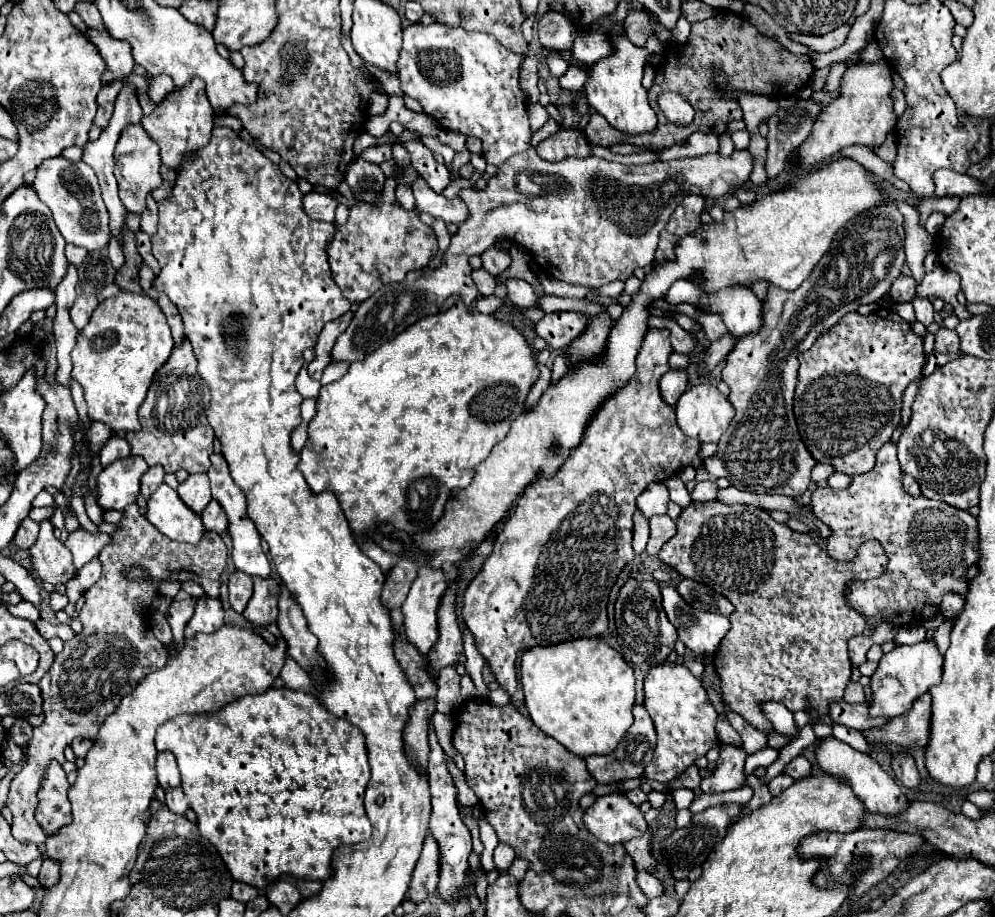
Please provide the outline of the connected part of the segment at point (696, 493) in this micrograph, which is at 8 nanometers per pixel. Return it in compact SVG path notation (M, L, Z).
M701 481L695 485L691 497L693 501L715 501L719 493L719 487L715 481Z

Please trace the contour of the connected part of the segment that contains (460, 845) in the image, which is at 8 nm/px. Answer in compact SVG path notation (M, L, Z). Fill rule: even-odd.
M431 729L429 733L429 745L431 745L431 753L429 753L429 787L431 787L431 835L435 837L435 841L439 843L439 891L443 893L445 899L449 899L451 893L455 893L457 885L463 883L463 875L469 867L467 857L471 853L471 833L465 827L465 823L459 817L459 807L457 807L457 789L453 785L453 779L445 767L445 755L443 749L435 737L435 731Z

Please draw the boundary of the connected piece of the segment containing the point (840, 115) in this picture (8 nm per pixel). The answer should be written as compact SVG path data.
M859 61L847 67L839 83L839 95L823 107L823 111L813 123L811 135L799 147L799 163L805 169L839 155L843 147L863 143L869 149L875 149L885 141L885 135L895 127L893 101L891 101L891 91L893 91L891 69L893 67L887 65L887 61L875 61L875 63Z

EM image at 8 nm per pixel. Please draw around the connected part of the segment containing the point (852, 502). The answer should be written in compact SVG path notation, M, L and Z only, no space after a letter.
M887 443L877 453L875 469L865 475L853 477L853 485L847 489L831 489L817 487L811 497L813 513L819 521L823 521L831 529L831 537L827 539L827 553L837 561L851 561L857 555L857 549L863 541L877 539L887 551L889 563L881 577L855 581L847 593L847 601L853 609L857 609L871 627L877 627L883 621L895 625L917 625L921 621L921 609L927 603L941 603L941 597L949 591L965 595L969 581L965 579L965 571L969 565L975 565L979 559L977 551L977 519L967 511L955 509L943 501L927 499L927 497L911 497L901 487L901 473L897 461L895 443Z

